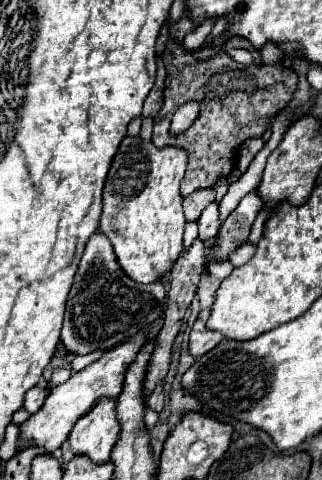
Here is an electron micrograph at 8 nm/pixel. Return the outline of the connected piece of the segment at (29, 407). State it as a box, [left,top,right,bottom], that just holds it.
[24,387,46,415]

